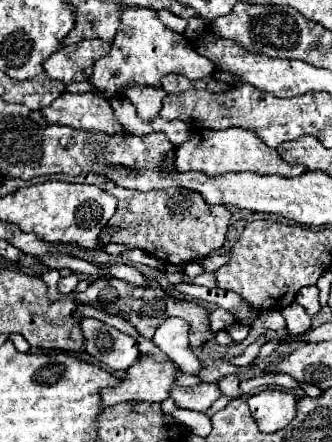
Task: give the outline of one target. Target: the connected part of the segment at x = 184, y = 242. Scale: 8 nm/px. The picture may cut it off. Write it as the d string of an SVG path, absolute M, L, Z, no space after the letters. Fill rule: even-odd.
M80 174L72 178L72 182L96 184L104 192L118 198L118 210L106 224L116 232L110 232L108 236L104 236L102 240L106 242L123 244L129 249L141 249L166 264L169 262L176 266L206 258L210 252L220 250L224 246L226 230L232 214L228 212L226 206L208 206L200 194L188 188L138 192L138 190L120 188L102 174Z

